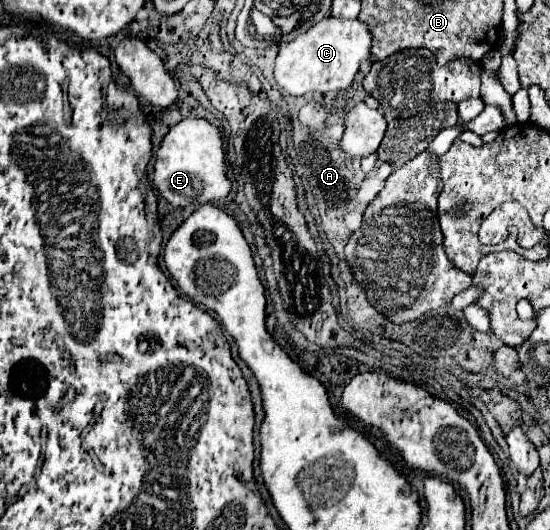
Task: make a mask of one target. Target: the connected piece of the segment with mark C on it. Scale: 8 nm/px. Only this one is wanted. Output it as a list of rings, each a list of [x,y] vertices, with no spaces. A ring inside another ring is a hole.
[[[324,17],[312,25],[306,33],[298,35],[294,41],[280,47],[274,67],[274,77],[278,87],[288,95],[304,93],[328,93],[336,89],[346,89],[352,85],[360,63],[370,59],[372,33],[370,27],[358,19]]]

